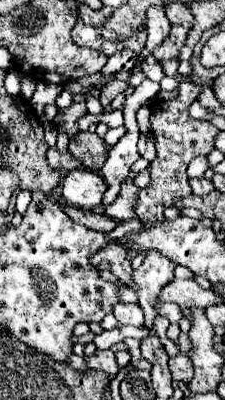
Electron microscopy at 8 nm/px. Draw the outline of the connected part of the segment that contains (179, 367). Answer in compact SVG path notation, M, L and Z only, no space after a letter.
M179 354L177 358L171 358L171 360L169 360L169 368L171 368L171 374L173 374L175 380L189 382L189 380L193 380L193 376L195 376L193 364L191 364L191 360L189 360L185 354Z

